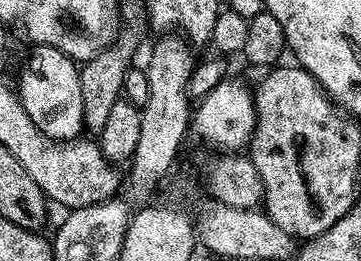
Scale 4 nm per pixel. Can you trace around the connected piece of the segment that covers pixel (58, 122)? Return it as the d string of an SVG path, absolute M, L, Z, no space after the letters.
M34 44L18 72L16 91L28 118L49 140L77 140L83 135L83 99L80 98L80 68L56 46Z

